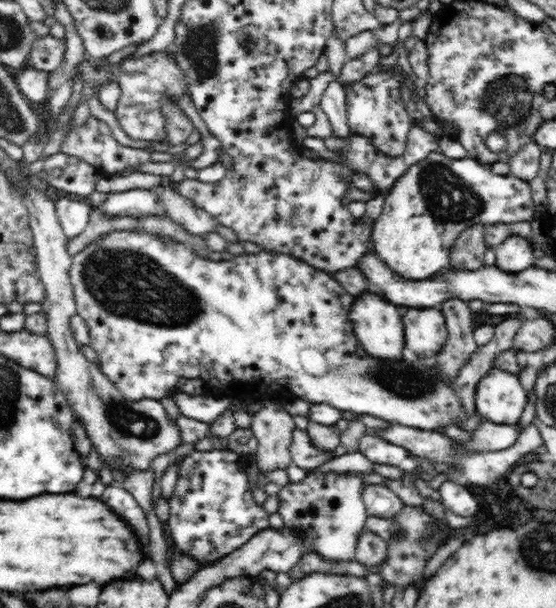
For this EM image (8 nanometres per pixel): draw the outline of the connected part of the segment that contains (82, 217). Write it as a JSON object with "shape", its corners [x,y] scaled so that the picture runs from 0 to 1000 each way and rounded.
{"shape":[[[110,324],[99,331],[99,347],[112,382],[121,393],[137,391],[158,372],[162,365],[162,345],[165,340],[153,329],[128,329],[124,324]]]}

